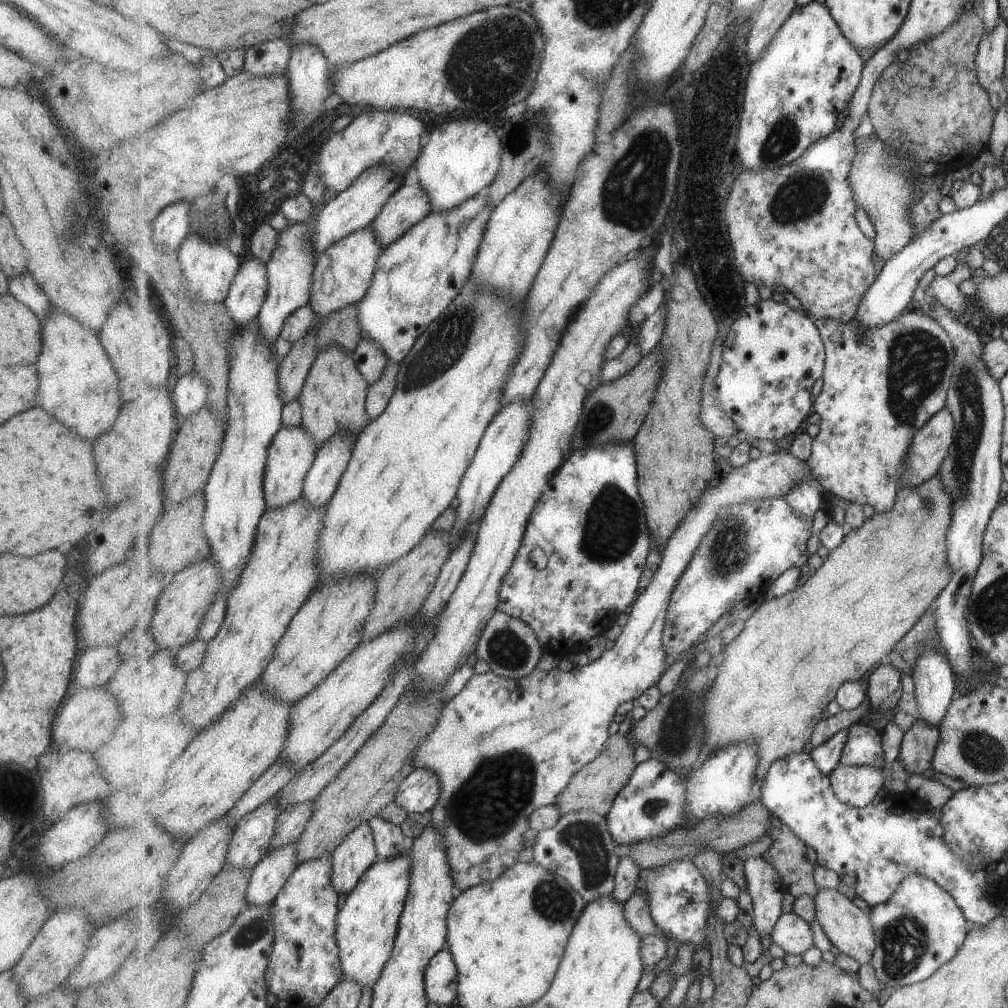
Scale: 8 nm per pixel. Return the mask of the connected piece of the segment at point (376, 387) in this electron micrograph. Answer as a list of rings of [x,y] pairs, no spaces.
[[[389,361],[381,378],[370,385],[365,404],[368,416],[375,420],[387,408],[398,383],[400,363]]]

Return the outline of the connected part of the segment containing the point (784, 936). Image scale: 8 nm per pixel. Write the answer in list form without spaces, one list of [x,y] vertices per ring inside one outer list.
[[[795,911],[783,913],[775,928],[771,940],[785,952],[799,956],[816,946],[812,923],[807,922]]]

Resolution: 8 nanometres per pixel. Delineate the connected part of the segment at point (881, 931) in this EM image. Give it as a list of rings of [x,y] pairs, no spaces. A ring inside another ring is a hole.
[[[910,874],[886,903],[870,909],[877,948],[871,964],[880,981],[895,990],[927,980],[964,944],[967,919],[952,897],[938,882],[920,874]]]

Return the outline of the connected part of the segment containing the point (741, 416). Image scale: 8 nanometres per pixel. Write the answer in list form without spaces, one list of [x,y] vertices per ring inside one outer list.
[[[761,298],[753,306],[747,306],[743,310],[743,314],[732,324],[730,327],[730,332],[726,341],[724,342],[722,351],[722,361],[719,374],[717,376],[717,397],[719,398],[719,404],[724,409],[728,417],[730,417],[736,424],[738,429],[737,436],[740,441],[752,438],[766,438],[767,440],[773,441],[775,438],[783,438],[791,432],[798,432],[801,428],[805,426],[805,420],[814,411],[814,401],[813,394],[811,394],[811,388],[813,384],[823,378],[824,370],[826,367],[826,346],[824,343],[824,338],[821,336],[819,327],[816,325],[816,321],[811,317],[806,311],[801,314],[793,308],[789,308],[785,303],[778,304],[772,299],[765,300]]]

